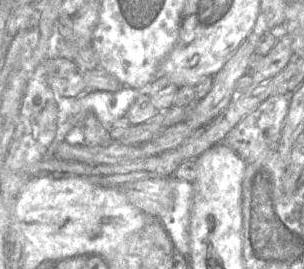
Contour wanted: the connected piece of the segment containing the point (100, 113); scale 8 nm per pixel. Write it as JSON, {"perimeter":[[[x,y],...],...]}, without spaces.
{"perimeter":[[[123,86],[115,92],[93,90],[75,97],[56,96],[58,137],[55,138],[55,142],[63,141],[72,128],[81,127],[83,118],[88,113],[93,113],[99,122],[109,130],[117,119],[125,117],[139,92],[146,93],[146,89]]]}

